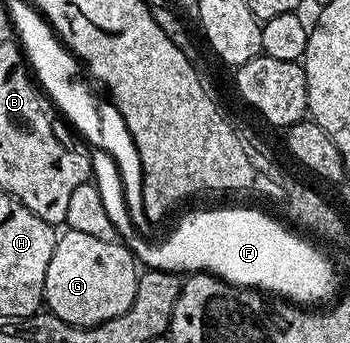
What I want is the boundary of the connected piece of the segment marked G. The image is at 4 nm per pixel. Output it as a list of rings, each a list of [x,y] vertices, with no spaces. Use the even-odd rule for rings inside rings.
[[[69,229],[63,232],[58,235],[58,244],[52,253],[52,261],[48,261],[48,273],[44,273],[44,303],[50,314],[77,327],[95,327],[97,323],[103,323],[112,317],[120,317],[120,313],[127,311],[136,297],[140,267],[134,254],[121,241],[100,241],[91,235]]]

